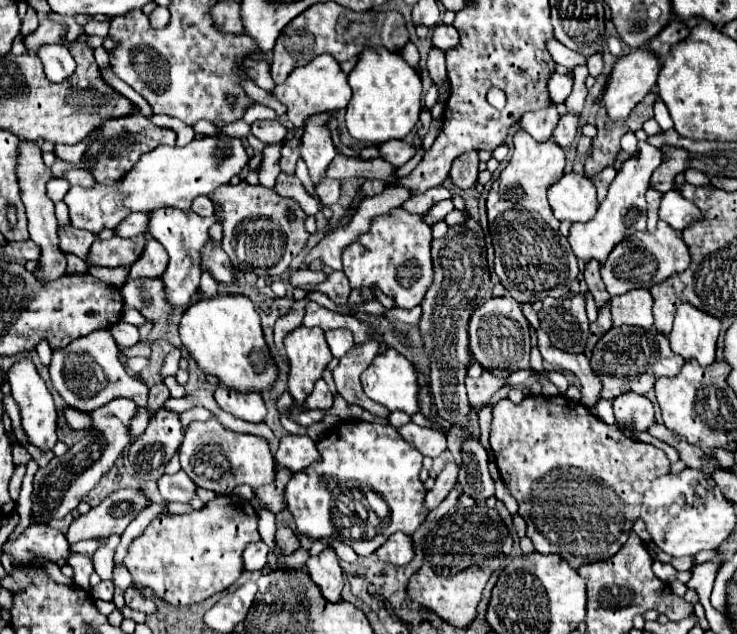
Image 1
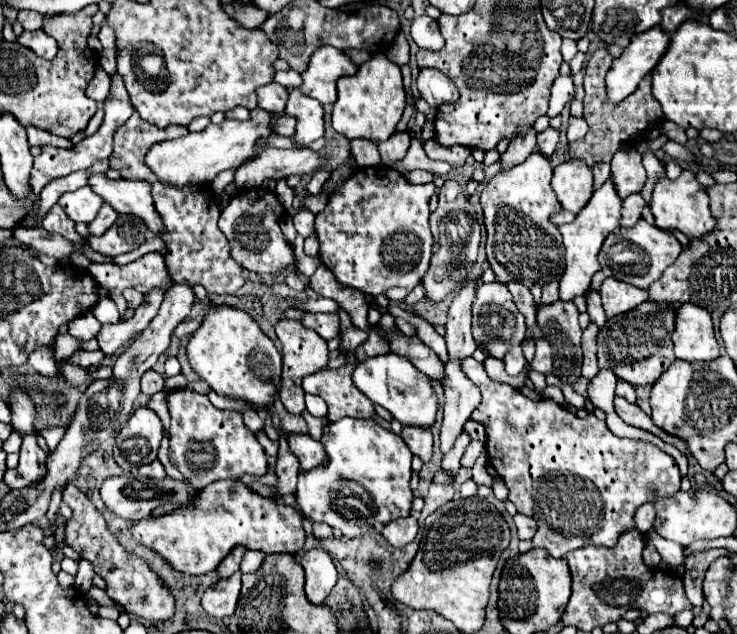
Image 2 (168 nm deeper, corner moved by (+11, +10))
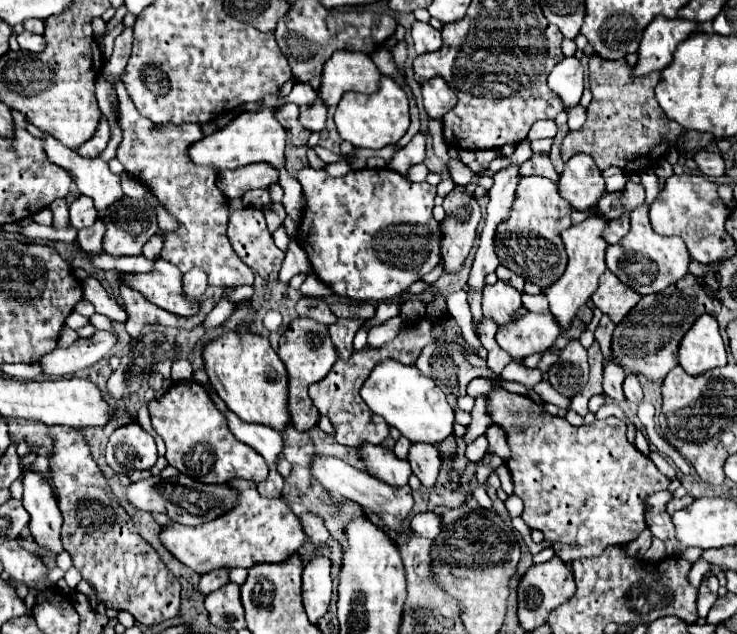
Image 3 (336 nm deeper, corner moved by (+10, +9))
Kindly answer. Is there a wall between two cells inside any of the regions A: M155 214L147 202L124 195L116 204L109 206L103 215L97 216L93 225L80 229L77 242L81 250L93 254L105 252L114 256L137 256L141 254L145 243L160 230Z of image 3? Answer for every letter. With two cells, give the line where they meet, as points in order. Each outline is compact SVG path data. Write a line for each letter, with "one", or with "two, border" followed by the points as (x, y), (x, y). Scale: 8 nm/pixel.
A: two, border (103, 215), (105, 223), (101, 242), (103, 251)

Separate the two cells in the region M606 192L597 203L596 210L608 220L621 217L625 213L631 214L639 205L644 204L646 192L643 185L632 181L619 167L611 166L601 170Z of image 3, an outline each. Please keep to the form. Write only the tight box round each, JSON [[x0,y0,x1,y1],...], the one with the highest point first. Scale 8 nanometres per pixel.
[[601,166,627,192],[596,175,645,220]]

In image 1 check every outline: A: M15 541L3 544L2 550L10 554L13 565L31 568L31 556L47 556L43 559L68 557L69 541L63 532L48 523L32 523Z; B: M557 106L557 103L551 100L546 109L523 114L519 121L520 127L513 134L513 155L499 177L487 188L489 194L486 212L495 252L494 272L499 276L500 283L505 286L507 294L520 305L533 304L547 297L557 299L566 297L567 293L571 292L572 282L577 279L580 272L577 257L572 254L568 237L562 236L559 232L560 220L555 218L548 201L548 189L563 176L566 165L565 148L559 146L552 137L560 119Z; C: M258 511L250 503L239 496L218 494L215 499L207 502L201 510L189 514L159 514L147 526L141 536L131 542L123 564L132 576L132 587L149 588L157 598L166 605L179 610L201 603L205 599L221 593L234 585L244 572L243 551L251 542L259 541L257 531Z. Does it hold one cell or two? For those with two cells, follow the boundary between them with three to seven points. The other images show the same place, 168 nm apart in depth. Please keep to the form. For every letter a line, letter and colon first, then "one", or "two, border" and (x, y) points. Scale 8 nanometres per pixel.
A: one
B: two, border (520, 127), (537, 141), (543, 141), (552, 137)
C: one

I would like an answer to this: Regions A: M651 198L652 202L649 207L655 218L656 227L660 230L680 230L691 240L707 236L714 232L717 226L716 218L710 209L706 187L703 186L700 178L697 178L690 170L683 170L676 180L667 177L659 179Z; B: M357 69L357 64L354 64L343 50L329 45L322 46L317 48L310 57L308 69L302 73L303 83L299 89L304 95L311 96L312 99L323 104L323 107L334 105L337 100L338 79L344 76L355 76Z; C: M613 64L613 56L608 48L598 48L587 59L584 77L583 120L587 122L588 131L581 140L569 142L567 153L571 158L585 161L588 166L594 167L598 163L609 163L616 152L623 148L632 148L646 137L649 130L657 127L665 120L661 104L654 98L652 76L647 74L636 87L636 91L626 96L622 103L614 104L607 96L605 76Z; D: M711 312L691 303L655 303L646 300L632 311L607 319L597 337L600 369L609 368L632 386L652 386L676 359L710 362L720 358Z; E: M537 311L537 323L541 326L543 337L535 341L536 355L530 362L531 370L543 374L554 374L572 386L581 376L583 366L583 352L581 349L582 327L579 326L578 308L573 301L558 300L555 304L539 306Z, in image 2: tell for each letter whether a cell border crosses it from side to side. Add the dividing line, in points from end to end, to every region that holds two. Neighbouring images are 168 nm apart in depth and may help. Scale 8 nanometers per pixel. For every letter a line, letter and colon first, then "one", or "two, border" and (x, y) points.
A: one
B: one
C: one
D: two, border (681, 303), (676, 310), (674, 327), (671, 333), (672, 350), (677, 358)
E: one

